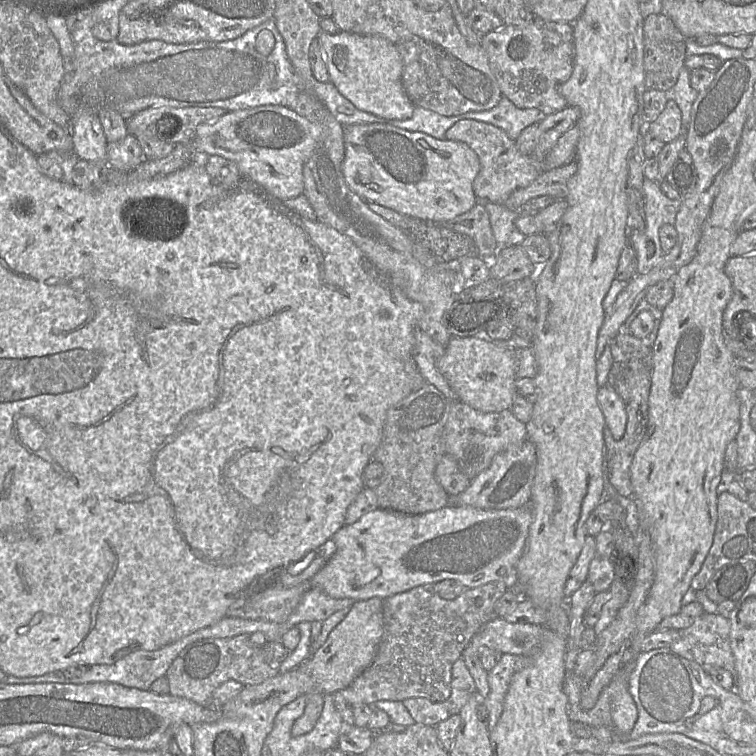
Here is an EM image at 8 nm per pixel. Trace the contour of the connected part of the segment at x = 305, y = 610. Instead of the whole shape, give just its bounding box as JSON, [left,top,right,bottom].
[279,588,355,636]

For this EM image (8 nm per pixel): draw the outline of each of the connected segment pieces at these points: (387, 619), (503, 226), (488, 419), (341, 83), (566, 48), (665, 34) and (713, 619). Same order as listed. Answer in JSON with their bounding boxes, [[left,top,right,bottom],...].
[[340,581,508,705],[485,203,524,250],[442,400,527,481],[318,31,415,120],[480,17,575,116],[644,14,686,92],[669,613,736,679]]

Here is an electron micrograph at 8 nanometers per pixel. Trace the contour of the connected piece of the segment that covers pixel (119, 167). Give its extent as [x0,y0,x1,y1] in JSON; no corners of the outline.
[106,134,147,172]

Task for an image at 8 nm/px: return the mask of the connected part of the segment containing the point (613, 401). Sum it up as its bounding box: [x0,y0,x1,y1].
[597,386,626,439]

